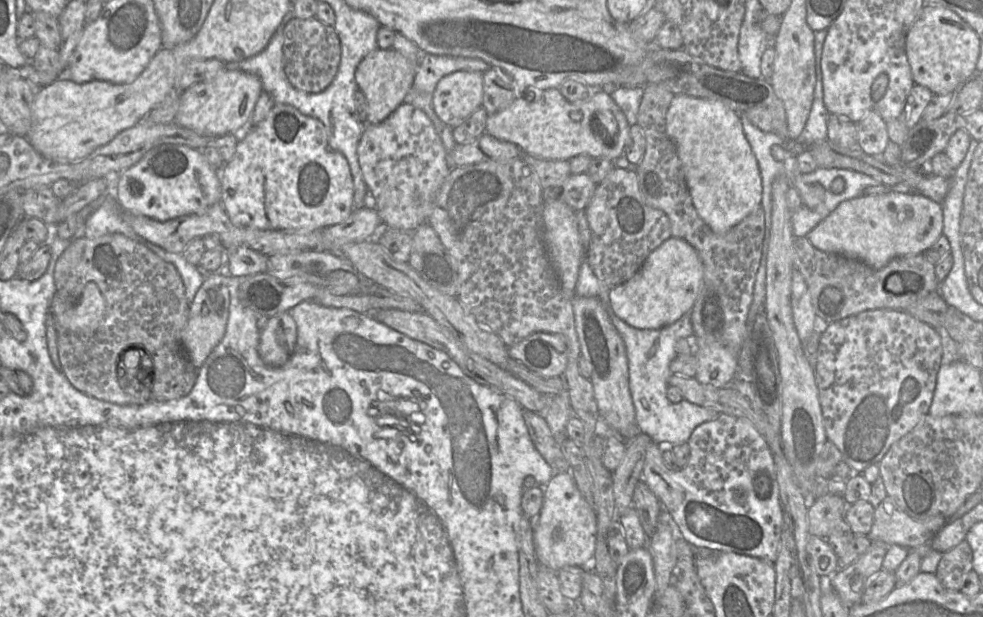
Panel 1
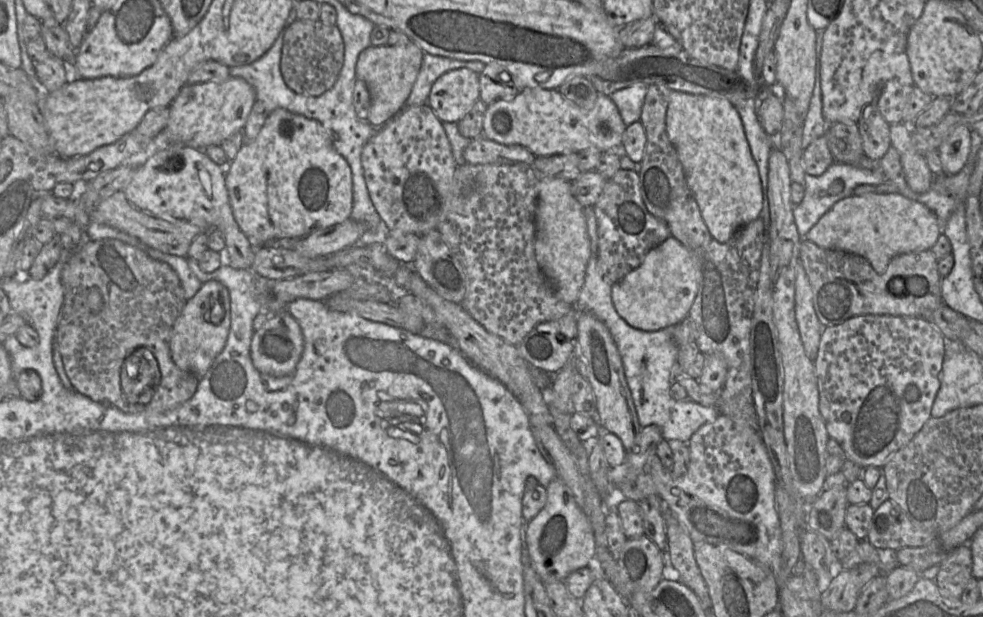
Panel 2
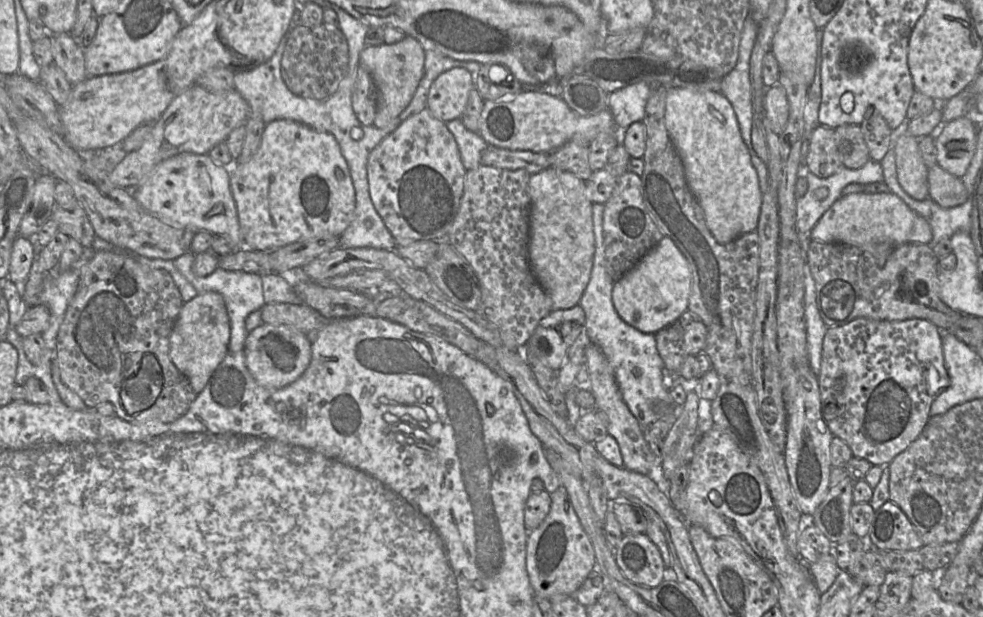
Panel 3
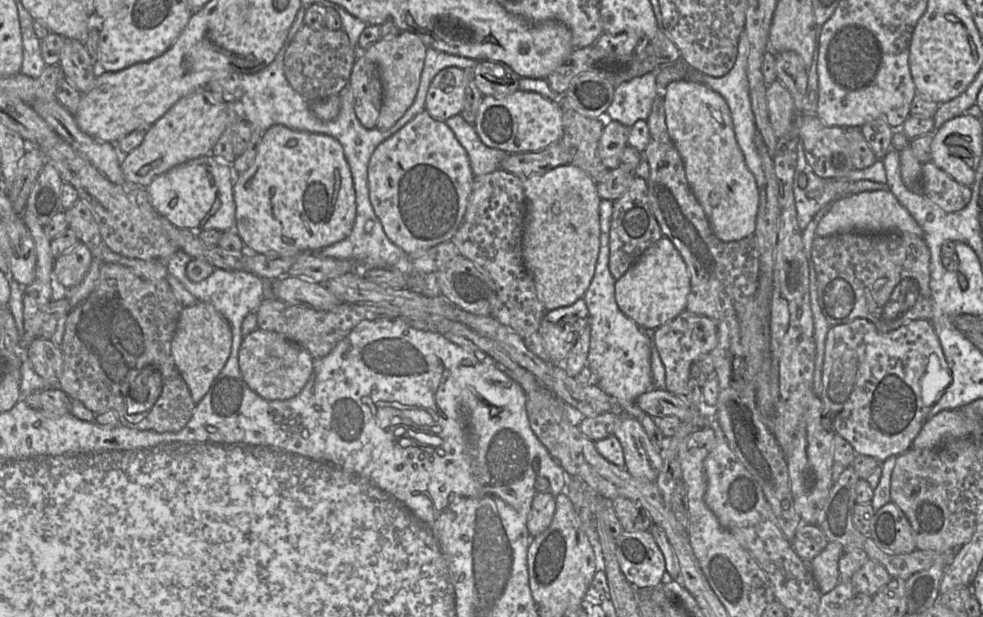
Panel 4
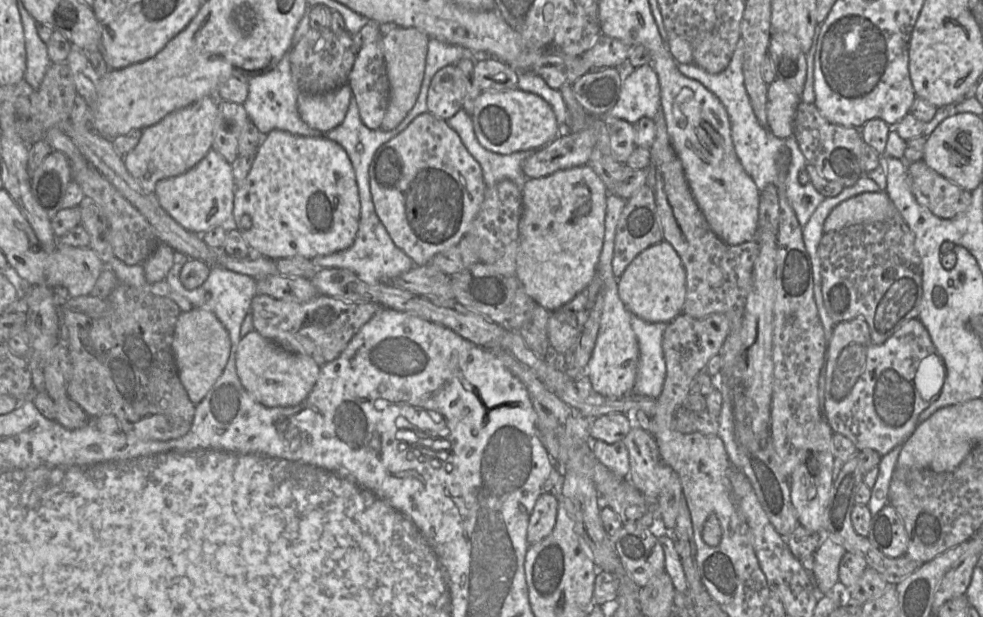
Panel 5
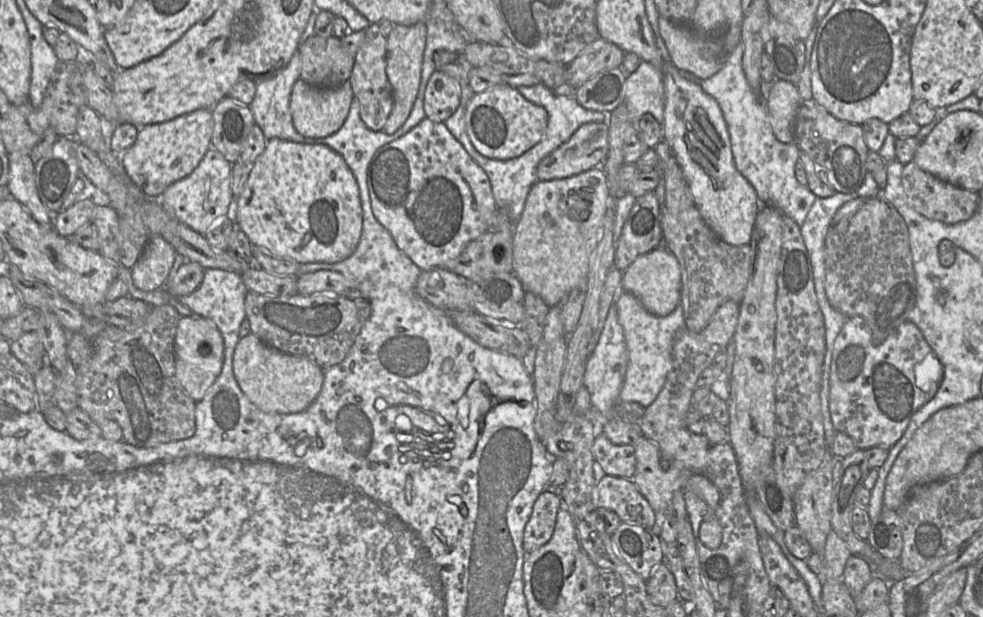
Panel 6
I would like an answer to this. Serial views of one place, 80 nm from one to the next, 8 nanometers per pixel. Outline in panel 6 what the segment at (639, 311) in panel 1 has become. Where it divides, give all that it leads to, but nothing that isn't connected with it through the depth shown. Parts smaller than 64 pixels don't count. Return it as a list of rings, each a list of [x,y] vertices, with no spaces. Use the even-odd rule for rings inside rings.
[[[664,245],[639,255],[623,272],[622,289],[633,294],[650,313],[667,316],[681,303],[681,271],[673,253]]]

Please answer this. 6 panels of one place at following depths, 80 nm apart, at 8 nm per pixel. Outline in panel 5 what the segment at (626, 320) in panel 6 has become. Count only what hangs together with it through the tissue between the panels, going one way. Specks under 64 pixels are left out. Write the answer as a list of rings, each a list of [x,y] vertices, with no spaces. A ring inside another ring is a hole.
[[[631,315],[631,326],[639,347],[639,360],[634,394],[657,399],[666,378],[666,362],[662,339],[668,323],[650,323]]]

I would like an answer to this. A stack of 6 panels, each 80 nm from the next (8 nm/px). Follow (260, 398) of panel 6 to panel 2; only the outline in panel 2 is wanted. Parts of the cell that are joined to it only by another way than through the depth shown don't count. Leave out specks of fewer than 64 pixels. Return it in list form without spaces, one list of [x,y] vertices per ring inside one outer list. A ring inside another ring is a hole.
[[[289,312],[270,315],[263,327],[251,339],[250,357],[254,367],[262,374],[283,377],[291,374],[297,367],[304,350],[304,337],[298,322]]]

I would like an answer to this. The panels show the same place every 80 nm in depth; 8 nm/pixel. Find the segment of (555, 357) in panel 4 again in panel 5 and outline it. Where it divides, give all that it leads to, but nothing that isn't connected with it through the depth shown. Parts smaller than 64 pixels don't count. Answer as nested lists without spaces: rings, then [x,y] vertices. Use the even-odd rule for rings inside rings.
[[[558,309],[550,313],[547,324],[547,336],[550,346],[559,354],[572,351],[579,342],[582,328],[577,325],[583,311],[573,312]]]

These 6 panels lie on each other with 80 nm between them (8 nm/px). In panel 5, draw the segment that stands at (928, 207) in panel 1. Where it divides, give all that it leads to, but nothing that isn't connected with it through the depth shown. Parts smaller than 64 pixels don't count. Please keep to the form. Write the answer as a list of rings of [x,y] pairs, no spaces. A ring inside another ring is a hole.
[[[885,191],[861,193],[837,205],[827,216],[823,231],[825,234],[850,225],[883,221],[896,210]]]

